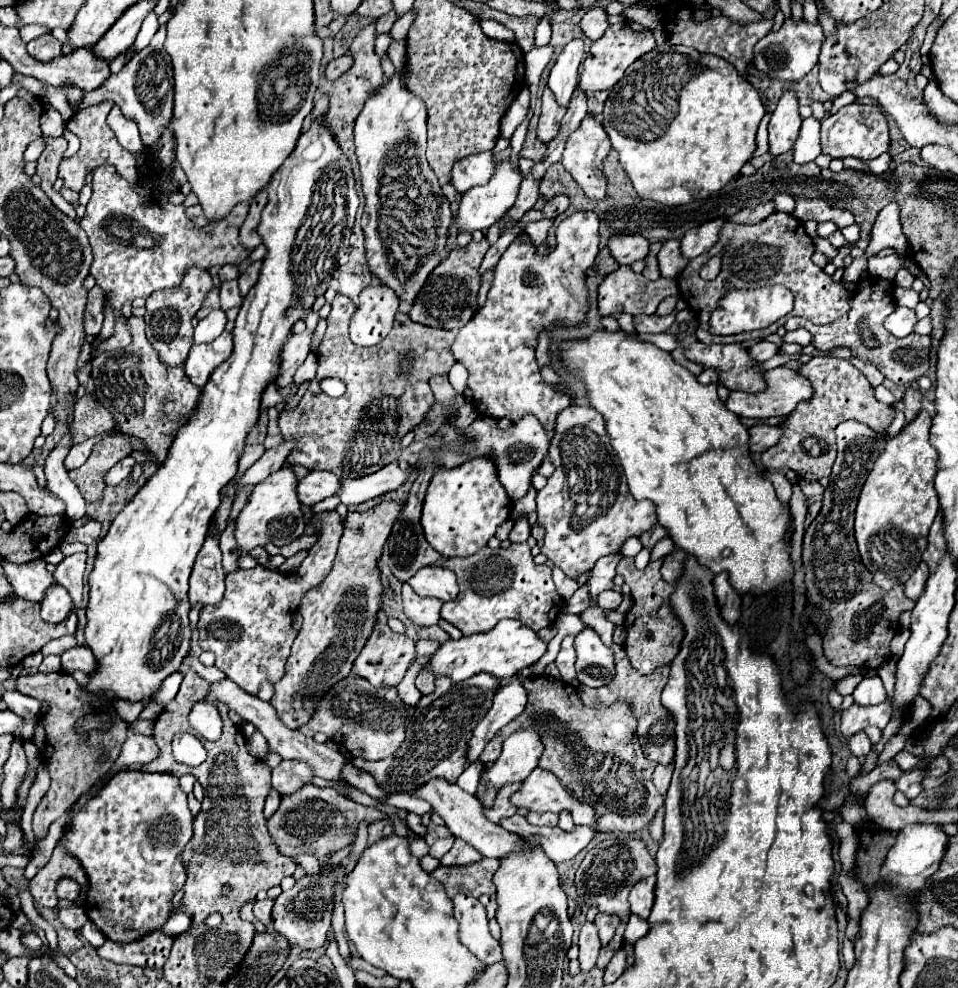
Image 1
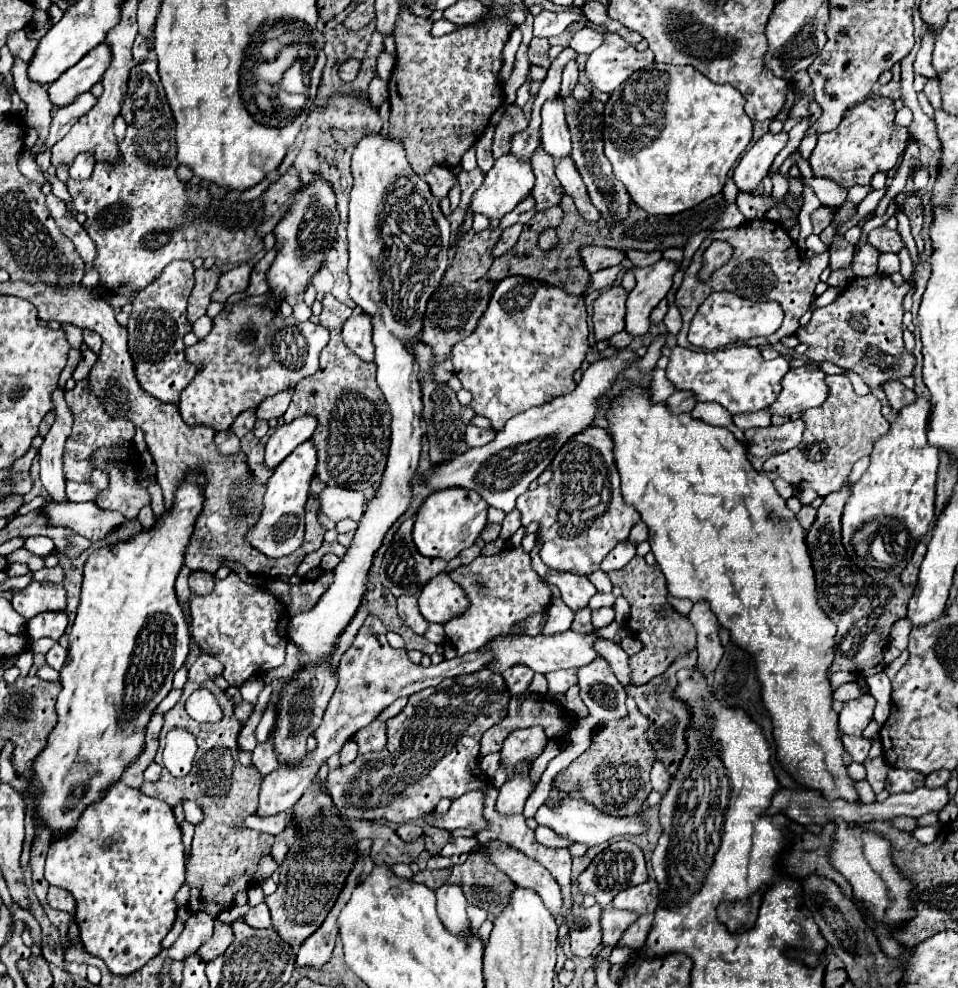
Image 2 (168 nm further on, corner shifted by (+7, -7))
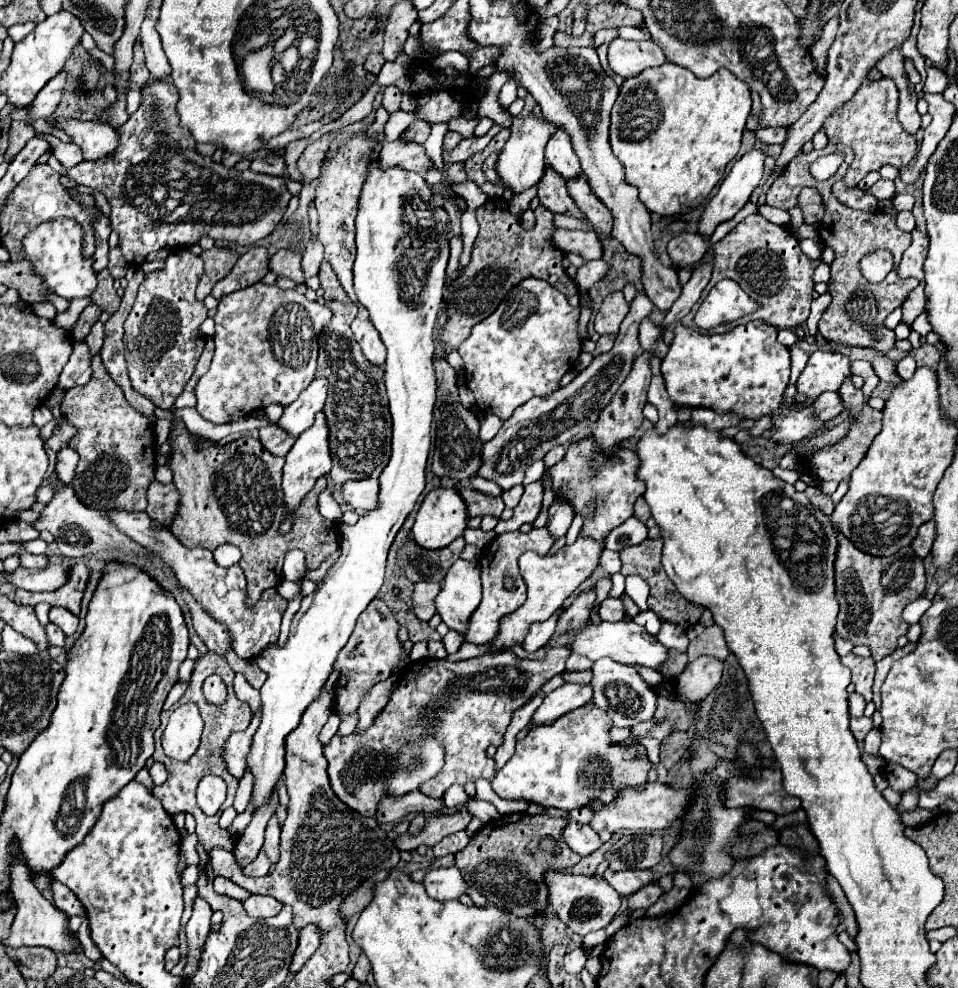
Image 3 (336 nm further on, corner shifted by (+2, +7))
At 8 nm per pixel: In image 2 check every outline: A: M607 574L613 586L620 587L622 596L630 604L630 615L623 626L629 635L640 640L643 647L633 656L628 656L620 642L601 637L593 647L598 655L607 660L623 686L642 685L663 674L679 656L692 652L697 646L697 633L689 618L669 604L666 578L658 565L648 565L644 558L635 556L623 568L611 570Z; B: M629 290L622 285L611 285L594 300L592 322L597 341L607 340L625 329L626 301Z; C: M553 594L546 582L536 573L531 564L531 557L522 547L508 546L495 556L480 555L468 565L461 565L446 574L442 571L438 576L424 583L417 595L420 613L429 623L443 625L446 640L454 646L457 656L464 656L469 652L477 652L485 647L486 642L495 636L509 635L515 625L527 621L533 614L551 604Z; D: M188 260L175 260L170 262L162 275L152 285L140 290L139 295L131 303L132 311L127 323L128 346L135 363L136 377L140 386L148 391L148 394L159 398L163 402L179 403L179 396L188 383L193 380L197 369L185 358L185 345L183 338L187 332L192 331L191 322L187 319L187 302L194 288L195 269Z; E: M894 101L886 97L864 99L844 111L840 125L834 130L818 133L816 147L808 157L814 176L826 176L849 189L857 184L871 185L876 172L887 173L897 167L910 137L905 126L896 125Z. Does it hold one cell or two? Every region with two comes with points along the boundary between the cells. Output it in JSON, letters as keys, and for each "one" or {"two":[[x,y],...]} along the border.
{"A":{"two":[[629,656],[627,666],[631,683]]},"B":"one","C":{"two":[[447,574],[464,592],[468,604],[461,613],[454,614],[443,625]]},"D":"one","E":"one"}

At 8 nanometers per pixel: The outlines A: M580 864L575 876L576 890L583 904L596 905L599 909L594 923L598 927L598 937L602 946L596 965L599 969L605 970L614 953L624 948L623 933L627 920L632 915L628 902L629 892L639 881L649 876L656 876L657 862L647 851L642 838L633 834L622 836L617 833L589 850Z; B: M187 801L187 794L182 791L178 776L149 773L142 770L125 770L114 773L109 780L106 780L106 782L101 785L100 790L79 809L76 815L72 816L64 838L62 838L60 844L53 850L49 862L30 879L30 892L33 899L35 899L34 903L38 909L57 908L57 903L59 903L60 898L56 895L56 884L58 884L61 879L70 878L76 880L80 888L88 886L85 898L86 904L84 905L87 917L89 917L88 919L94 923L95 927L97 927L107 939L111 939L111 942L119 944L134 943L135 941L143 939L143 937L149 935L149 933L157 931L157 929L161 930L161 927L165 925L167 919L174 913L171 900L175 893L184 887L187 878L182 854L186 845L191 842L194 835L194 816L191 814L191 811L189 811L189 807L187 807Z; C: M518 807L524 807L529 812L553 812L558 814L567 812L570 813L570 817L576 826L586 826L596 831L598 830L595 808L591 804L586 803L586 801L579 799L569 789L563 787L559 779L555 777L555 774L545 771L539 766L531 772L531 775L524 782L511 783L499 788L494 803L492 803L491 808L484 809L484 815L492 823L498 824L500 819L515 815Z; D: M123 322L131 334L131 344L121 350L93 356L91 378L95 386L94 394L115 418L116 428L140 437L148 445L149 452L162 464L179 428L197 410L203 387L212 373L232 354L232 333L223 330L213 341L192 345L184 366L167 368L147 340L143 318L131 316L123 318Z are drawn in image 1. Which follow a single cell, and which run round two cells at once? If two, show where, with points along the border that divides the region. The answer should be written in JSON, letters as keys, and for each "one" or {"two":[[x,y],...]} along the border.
{"A":{"two":[[599,912],[614,913],[619,918],[619,923],[610,941],[602,946]]},"B":{"two":[[58,845],[78,861],[86,874],[88,885]]},"C":{"two":[[523,782],[510,798],[510,802],[516,808]]},"D":{"two":[[184,366],[184,374],[201,389]]}}

